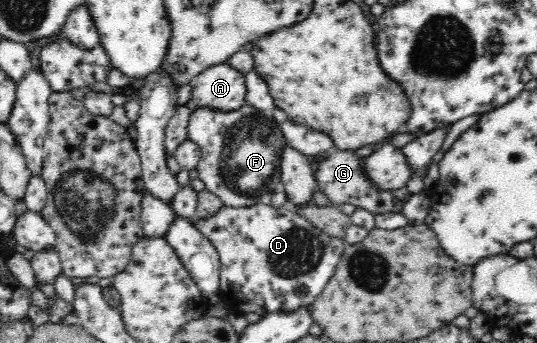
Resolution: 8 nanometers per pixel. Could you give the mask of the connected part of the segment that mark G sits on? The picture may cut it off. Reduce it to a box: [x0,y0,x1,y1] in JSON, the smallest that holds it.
[315,148,411,214]

